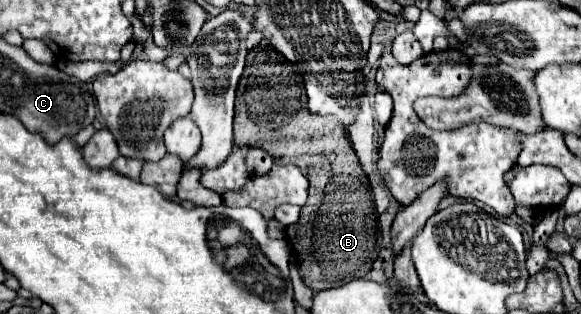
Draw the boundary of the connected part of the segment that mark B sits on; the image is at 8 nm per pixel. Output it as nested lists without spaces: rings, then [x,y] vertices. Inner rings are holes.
[[[272,47],[250,51],[236,91],[234,141],[236,145],[260,147],[284,163],[294,163],[308,177],[308,201],[298,223],[286,227],[286,241],[296,255],[304,283],[312,291],[320,291],[364,277],[372,269],[378,257],[378,213],[368,175],[344,127],[334,115],[308,111],[302,83],[302,75],[296,73],[296,67],[284,61]],[[336,177],[356,177],[356,181],[332,181]]]

